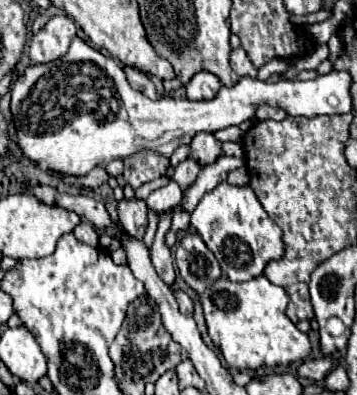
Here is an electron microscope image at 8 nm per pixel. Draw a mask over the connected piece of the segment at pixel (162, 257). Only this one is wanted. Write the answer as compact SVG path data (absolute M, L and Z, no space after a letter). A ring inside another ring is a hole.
M169 215L161 217L159 229L157 229L157 235L155 235L155 241L153 241L153 245L151 245L151 261L153 261L153 267L155 267L157 275L159 275L167 285L171 285L173 279L175 279L173 255L171 255L171 249L167 247L167 243L165 243L165 233L169 231L169 227L171 227Z

